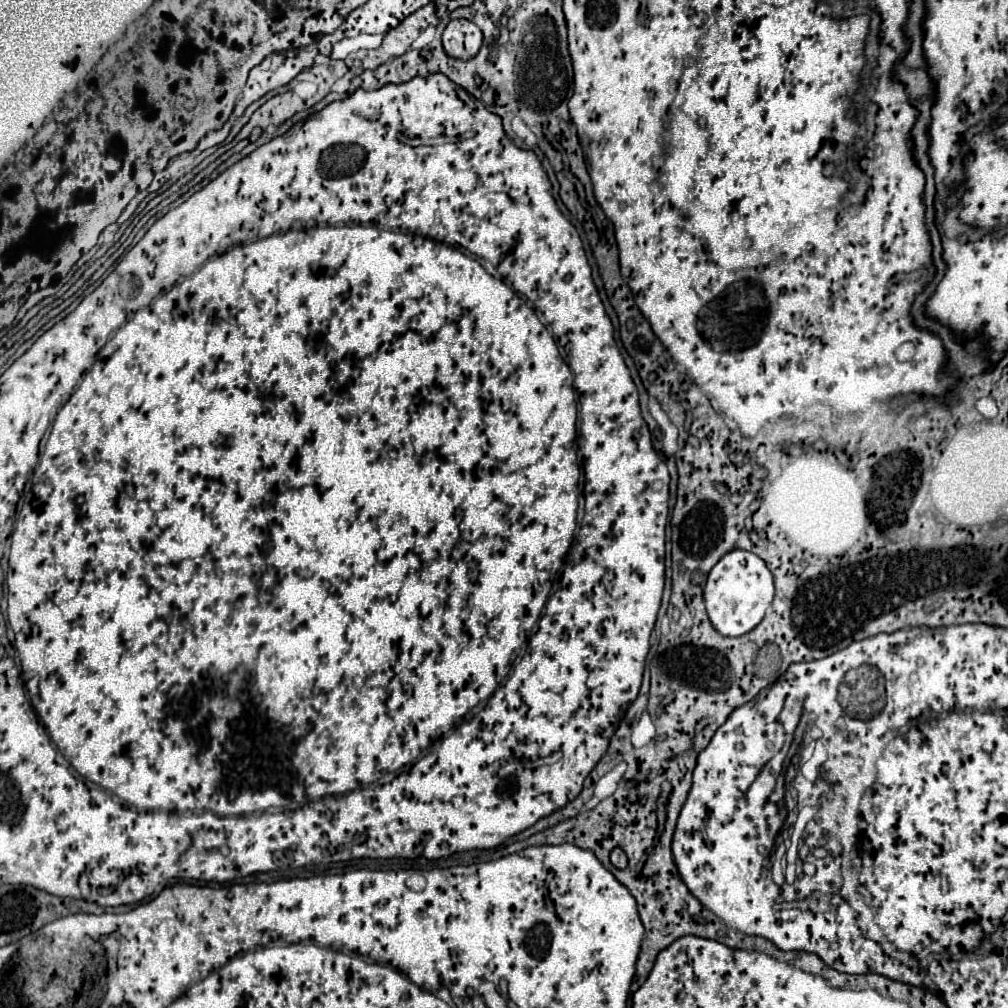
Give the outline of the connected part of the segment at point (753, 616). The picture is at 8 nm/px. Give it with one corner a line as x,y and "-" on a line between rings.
730,550
710,570
704,586
704,600
710,622
722,636
742,636
764,618
766,608
774,598
772,572
766,562
748,550

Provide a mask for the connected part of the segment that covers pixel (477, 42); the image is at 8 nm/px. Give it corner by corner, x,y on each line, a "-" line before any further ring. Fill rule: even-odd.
450,20
442,34
442,46
452,58
472,58
482,46
482,32
470,20

